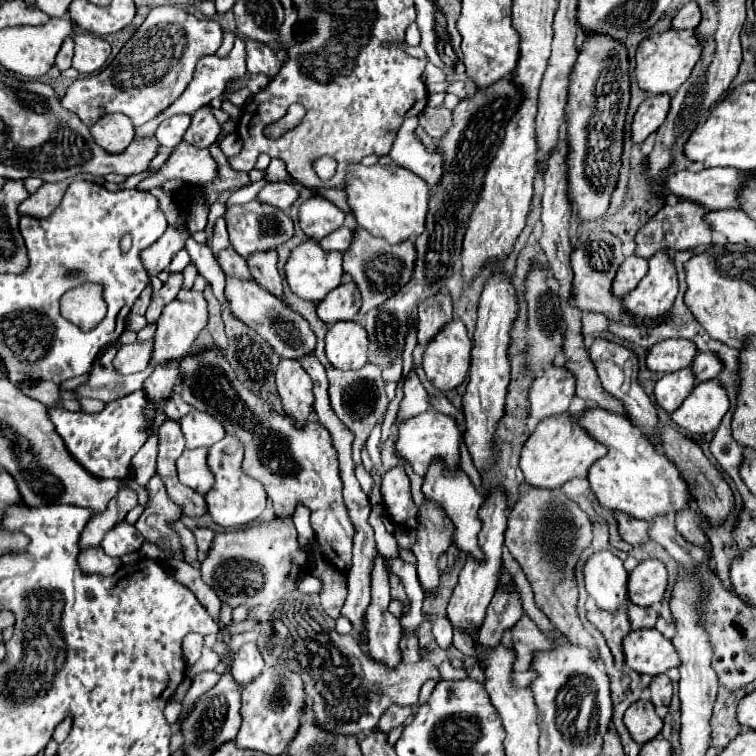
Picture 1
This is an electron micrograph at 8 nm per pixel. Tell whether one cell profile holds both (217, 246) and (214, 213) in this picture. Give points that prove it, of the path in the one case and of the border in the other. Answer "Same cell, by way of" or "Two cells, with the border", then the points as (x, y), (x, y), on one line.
Two cells, with the border (209, 244), (213, 240), (213, 228), (215, 226), (215, 222), (218, 220), (219, 217), (224, 217)

